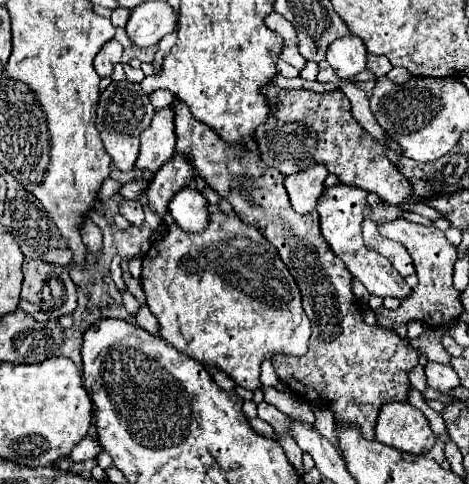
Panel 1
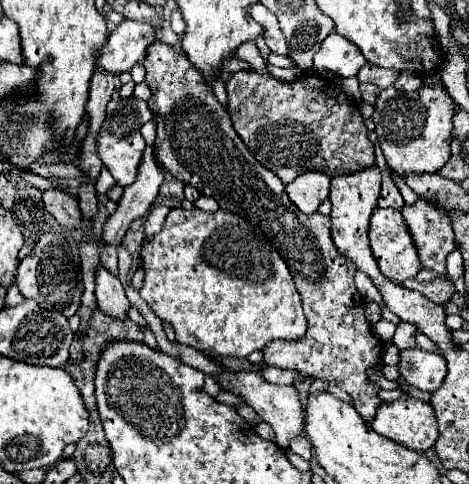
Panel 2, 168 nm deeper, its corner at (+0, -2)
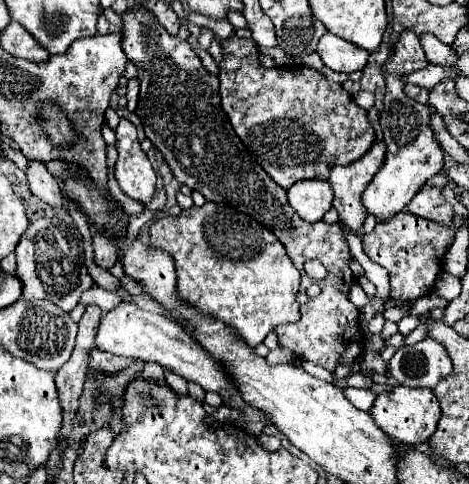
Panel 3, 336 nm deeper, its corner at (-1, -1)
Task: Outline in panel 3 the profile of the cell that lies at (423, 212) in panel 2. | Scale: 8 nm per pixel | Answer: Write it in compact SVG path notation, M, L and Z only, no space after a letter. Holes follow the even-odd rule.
M423 185L421 191L411 199L411 205L407 207L409 213L423 217L423 219L431 219L437 223L445 223L449 225L453 221L453 207L443 199L441 189L439 187L431 187L431 185Z

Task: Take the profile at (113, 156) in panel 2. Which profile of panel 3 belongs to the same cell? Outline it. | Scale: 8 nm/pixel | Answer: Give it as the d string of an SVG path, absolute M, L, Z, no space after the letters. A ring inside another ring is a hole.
M121 119L115 135L115 147L119 153L115 165L115 179L127 197L147 205L155 193L155 171L139 145L137 129L131 121Z

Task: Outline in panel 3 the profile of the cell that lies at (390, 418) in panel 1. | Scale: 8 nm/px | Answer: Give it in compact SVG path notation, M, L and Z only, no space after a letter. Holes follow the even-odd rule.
M395 385L391 391L385 391L385 393L377 395L377 399L373 403L373 409L369 413L383 433L387 433L391 439L395 439L399 443L405 443L405 445L425 443L435 433L437 421L441 417L439 401L433 395L433 389L405 387L405 385Z

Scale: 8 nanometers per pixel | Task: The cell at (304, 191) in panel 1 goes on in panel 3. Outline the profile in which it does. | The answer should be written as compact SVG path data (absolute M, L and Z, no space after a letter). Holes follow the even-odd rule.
M297 181L287 189L289 205L303 221L315 223L333 207L333 189L327 181Z

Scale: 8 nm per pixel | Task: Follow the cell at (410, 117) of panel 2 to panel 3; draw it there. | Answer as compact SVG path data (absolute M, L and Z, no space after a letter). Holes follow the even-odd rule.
M403 33L401 41L395 47L393 57L389 57L381 69L385 75L385 111L381 113L381 127L385 135L389 135L387 141L387 159L385 165L379 169L379 173L373 177L373 181L367 185L367 189L361 195L361 203L367 211L367 215L373 215L377 223L389 221L393 215L407 209L409 201L415 197L415 193L421 189L421 185L431 179L433 175L441 173L443 169L443 151L437 143L433 131L429 129L429 107L419 105L413 99L409 99L403 91L403 76L409 72L426 67L426 59L419 41L413 33Z

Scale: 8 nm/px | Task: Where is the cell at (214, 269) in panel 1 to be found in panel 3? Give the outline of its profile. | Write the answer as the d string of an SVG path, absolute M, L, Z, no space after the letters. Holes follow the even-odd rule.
M205 201L205 205L193 205L177 217L165 215L157 219L151 225L149 243L173 255L181 299L199 309L201 313L213 315L215 319L221 319L227 325L235 327L237 333L247 341L247 345L257 347L277 325L295 323L299 319L297 291L301 273L289 259L283 243L267 227L249 219L247 215L225 205L217 205L213 201Z

